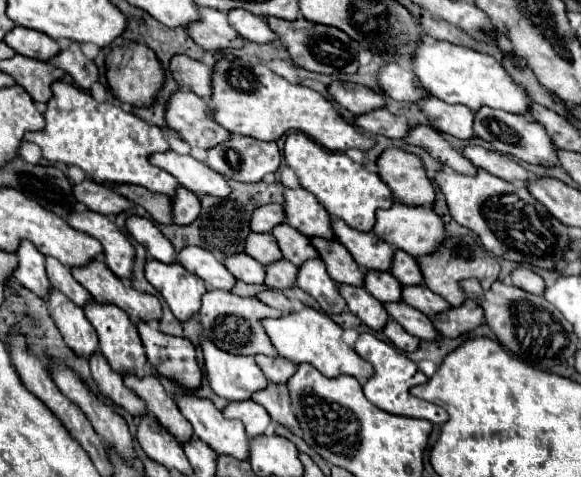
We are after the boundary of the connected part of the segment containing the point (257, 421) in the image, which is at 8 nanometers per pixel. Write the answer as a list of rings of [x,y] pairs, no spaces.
[[[253,400],[229,402],[229,406],[223,408],[223,416],[241,420],[245,424],[249,438],[263,434],[267,430],[267,426],[271,424],[271,416],[267,414],[267,410],[263,410],[263,406],[255,404]]]

